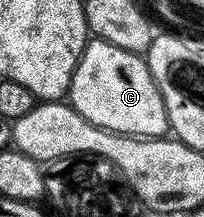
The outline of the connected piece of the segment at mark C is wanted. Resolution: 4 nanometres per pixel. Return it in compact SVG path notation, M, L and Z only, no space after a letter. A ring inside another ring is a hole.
M92 39L84 46L84 54L72 76L70 104L90 123L109 129L111 133L126 133L129 137L162 137L170 129L166 107L150 75L147 60L141 54L122 51L122 47L114 47L114 43L109 41Z

